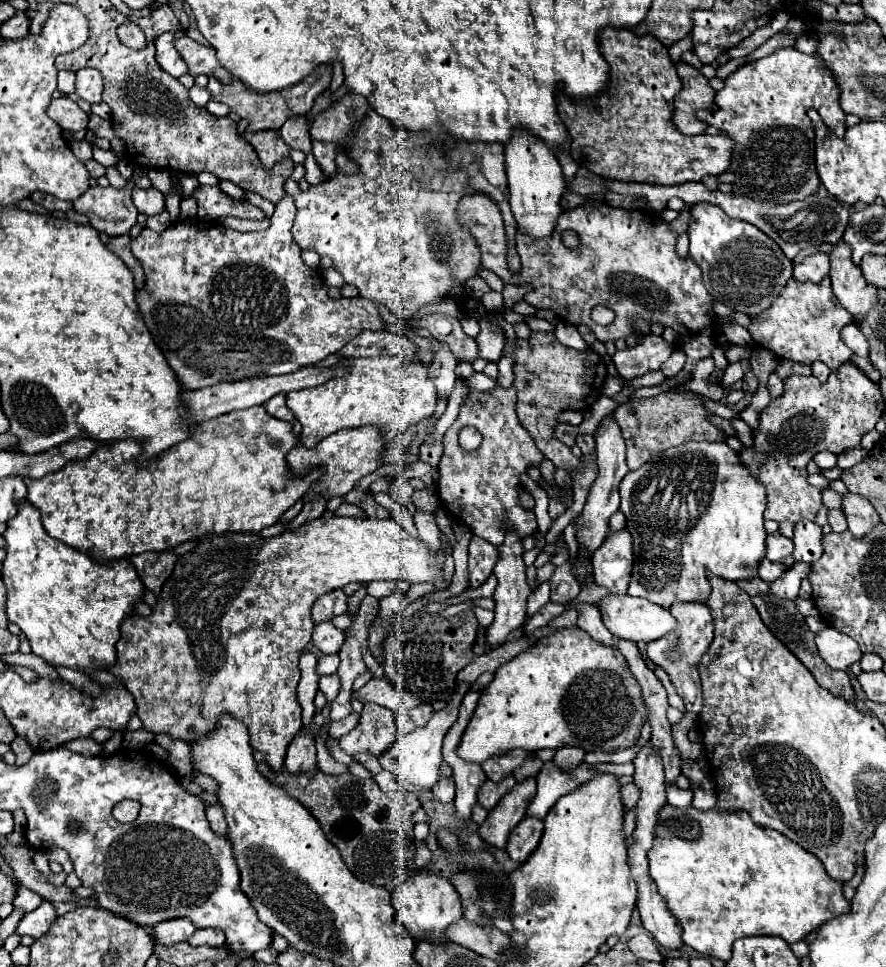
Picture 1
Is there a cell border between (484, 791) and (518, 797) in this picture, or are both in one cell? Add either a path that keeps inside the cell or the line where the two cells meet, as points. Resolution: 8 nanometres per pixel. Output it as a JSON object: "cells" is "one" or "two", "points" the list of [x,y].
{"cells":"two","points":[[488,813],[495,806],[497,806],[497,804],[501,801],[501,798],[505,796],[505,794],[508,794],[517,785],[517,782]]}

